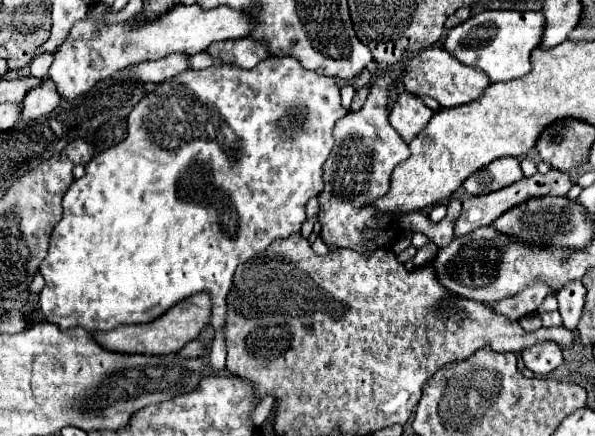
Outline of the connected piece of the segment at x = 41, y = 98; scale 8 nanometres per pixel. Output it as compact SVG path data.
M45 79L43 85L27 91L27 97L23 99L23 119L37 119L43 115L49 115L57 105L61 97L55 89L55 83L51 79Z

